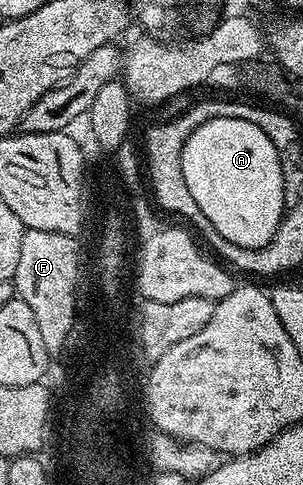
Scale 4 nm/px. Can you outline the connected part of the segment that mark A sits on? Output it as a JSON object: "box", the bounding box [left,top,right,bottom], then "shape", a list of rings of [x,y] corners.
{"box":[185,116,286,248],"shape":[[[229,116],[207,120],[200,127],[200,132],[188,143],[185,172],[188,185],[196,200],[199,200],[202,214],[206,214],[210,222],[214,222],[214,230],[218,230],[222,238],[243,248],[265,248],[274,238],[286,211],[284,171],[280,165],[278,150],[274,150],[274,142],[270,142],[270,138],[266,138],[264,131],[254,126],[254,122]]]}

